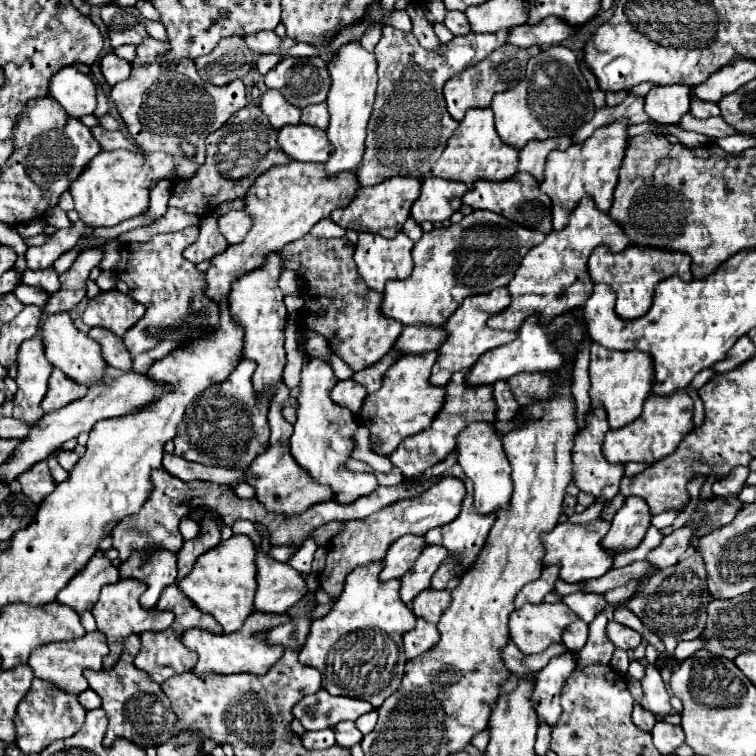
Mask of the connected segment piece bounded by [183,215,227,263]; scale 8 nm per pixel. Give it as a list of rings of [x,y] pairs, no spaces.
[[[207,215],[205,219],[201,219],[199,229],[201,229],[199,239],[183,251],[183,257],[189,259],[191,263],[213,259],[217,253],[223,253],[227,249],[227,241],[223,241],[217,227],[217,215]]]

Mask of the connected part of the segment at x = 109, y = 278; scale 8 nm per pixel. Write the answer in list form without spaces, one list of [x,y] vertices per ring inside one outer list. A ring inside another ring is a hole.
[[[102,271],[96,279],[96,283],[101,291],[108,291],[115,288],[116,275],[113,271]]]

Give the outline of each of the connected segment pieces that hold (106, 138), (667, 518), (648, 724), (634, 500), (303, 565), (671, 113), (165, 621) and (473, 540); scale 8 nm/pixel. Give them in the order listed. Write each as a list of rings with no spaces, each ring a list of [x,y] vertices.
[[[101,125],[91,127],[93,137],[97,139],[97,143],[101,145],[103,151],[115,151],[115,149],[127,149],[127,151],[135,151],[135,153],[143,153],[139,151],[139,147],[135,143],[131,143],[121,131],[107,131]]]
[[[667,511],[667,513],[655,515],[655,517],[653,517],[653,527],[657,527],[657,529],[669,527],[669,525],[673,525],[673,521],[675,521],[677,515],[679,515],[679,511]]]
[[[635,705],[635,709],[633,709],[633,723],[635,723],[637,727],[641,727],[643,731],[649,733],[649,731],[653,729],[653,725],[655,725],[655,715],[643,711],[641,705]]]
[[[627,497],[623,507],[615,513],[609,533],[603,537],[603,549],[609,553],[635,549],[643,541],[649,527],[651,513],[647,503],[639,497]]]
[[[306,539],[287,564],[296,569],[303,577],[308,576],[312,570],[313,553],[317,548],[318,545],[313,539]]]
[[[687,85],[653,87],[645,95],[645,113],[657,123],[677,123],[689,111],[691,89]]]
[[[121,579],[119,583],[105,585],[101,589],[101,597],[99,597],[99,601],[97,601],[97,605],[93,607],[91,613],[97,621],[97,629],[107,637],[109,647],[111,647],[109,655],[103,661],[103,669],[113,669],[113,665],[119,661],[127,635],[133,635],[133,633],[141,635],[143,631],[163,631],[173,623],[173,613],[143,609],[139,605],[139,595],[143,593],[143,589],[145,589],[145,585],[135,581],[135,579]]]
[[[457,463],[445,475],[457,477],[465,483],[467,495],[463,499],[463,509],[461,509],[461,513],[455,521],[451,521],[445,527],[431,529],[425,535],[425,539],[427,539],[427,543],[447,547],[453,555],[457,553],[461,557],[463,565],[469,567],[475,561],[475,557],[481,553],[483,545],[485,545],[485,539],[487,539],[487,535],[489,535],[489,531],[495,523],[495,513],[491,513],[491,515],[475,513],[471,481],[467,481],[467,477],[463,477],[463,469]]]

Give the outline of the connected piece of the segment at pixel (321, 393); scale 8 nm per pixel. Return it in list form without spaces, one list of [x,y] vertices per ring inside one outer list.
[[[305,357],[299,385],[301,395],[297,397],[297,423],[291,435],[291,455],[297,465],[301,465],[313,477],[313,481],[329,485],[333,489],[333,501],[337,501],[339,505],[347,505],[359,497],[371,495],[379,487],[379,481],[375,473],[355,473],[347,469],[347,461],[351,459],[351,451],[355,447],[353,435],[359,425],[349,409],[339,409],[339,405],[330,398],[331,389],[337,385],[337,381],[339,379],[333,375],[331,367],[325,361]]]

